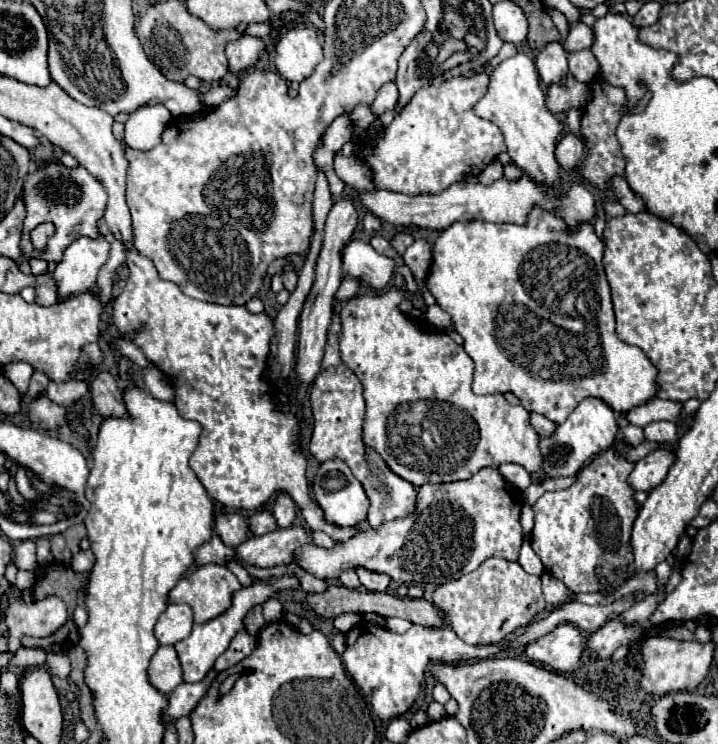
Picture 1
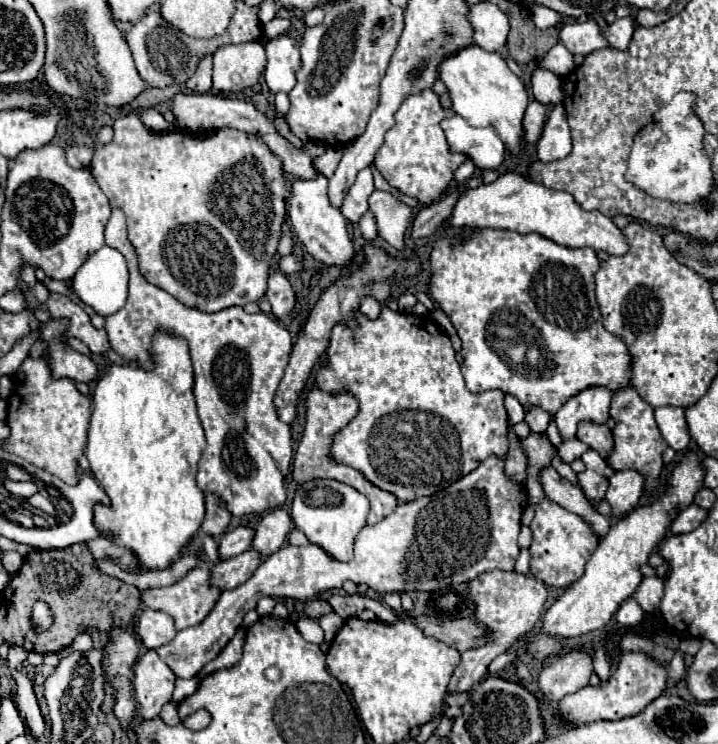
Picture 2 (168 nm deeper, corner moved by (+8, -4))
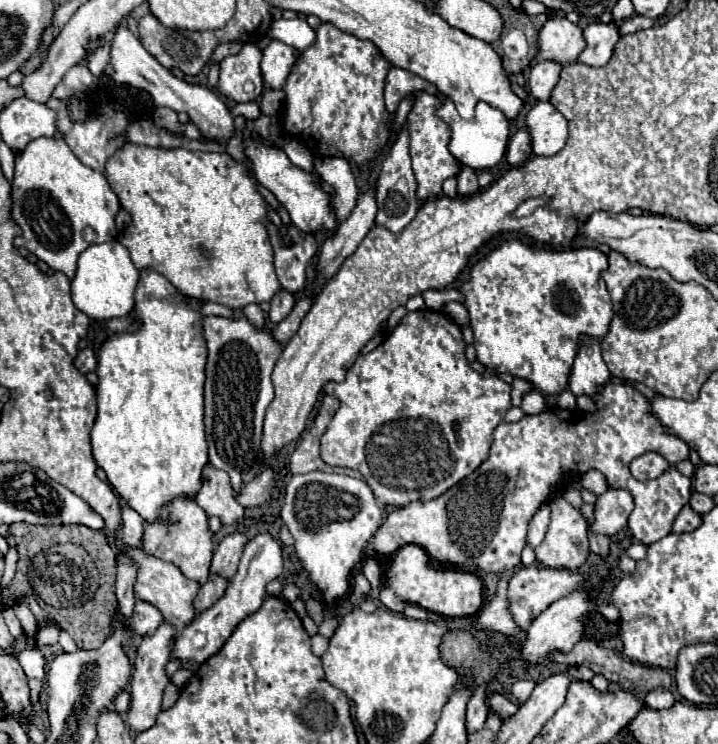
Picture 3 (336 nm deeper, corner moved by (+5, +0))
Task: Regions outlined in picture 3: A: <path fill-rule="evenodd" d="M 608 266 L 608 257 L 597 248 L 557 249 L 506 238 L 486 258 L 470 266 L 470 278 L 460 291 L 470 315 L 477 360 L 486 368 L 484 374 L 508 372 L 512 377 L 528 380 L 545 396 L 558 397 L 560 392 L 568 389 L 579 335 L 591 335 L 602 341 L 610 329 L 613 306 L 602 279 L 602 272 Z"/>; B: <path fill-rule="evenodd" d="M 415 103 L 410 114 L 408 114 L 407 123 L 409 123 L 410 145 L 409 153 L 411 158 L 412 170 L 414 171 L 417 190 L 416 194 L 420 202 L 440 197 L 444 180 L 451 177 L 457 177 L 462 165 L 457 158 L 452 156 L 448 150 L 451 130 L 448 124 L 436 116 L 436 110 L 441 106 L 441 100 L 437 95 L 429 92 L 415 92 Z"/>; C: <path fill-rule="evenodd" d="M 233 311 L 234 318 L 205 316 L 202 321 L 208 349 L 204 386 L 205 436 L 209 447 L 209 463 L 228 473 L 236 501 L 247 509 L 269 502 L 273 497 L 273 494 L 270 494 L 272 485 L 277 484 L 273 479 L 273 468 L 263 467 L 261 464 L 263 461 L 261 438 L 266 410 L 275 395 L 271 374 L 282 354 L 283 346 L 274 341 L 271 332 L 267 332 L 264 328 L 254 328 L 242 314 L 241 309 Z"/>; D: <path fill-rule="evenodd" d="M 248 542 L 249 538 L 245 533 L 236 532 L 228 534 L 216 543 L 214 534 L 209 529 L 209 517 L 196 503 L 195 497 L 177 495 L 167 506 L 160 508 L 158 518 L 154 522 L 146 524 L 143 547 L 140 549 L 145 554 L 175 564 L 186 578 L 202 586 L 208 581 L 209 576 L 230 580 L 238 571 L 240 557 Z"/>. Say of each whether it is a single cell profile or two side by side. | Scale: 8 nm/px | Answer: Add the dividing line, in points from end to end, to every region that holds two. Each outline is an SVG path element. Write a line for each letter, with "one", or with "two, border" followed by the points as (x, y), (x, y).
A: one
B: one
C: one
D: two, border (216, 543), (212, 549), (208, 568), (210, 575)

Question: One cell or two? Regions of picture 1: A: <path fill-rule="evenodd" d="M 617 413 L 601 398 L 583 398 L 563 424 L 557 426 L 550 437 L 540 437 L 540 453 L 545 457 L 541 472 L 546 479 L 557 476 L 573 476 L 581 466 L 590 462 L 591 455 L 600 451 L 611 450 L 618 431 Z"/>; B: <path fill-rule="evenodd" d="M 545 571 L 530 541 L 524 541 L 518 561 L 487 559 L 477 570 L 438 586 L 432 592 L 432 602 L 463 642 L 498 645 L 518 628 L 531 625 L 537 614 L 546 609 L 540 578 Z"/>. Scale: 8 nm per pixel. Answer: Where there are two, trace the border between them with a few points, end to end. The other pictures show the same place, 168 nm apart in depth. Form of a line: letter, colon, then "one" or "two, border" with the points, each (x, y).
A: one
B: two, border (518, 560), (518, 563), (528, 573), (533, 573), (539, 577)

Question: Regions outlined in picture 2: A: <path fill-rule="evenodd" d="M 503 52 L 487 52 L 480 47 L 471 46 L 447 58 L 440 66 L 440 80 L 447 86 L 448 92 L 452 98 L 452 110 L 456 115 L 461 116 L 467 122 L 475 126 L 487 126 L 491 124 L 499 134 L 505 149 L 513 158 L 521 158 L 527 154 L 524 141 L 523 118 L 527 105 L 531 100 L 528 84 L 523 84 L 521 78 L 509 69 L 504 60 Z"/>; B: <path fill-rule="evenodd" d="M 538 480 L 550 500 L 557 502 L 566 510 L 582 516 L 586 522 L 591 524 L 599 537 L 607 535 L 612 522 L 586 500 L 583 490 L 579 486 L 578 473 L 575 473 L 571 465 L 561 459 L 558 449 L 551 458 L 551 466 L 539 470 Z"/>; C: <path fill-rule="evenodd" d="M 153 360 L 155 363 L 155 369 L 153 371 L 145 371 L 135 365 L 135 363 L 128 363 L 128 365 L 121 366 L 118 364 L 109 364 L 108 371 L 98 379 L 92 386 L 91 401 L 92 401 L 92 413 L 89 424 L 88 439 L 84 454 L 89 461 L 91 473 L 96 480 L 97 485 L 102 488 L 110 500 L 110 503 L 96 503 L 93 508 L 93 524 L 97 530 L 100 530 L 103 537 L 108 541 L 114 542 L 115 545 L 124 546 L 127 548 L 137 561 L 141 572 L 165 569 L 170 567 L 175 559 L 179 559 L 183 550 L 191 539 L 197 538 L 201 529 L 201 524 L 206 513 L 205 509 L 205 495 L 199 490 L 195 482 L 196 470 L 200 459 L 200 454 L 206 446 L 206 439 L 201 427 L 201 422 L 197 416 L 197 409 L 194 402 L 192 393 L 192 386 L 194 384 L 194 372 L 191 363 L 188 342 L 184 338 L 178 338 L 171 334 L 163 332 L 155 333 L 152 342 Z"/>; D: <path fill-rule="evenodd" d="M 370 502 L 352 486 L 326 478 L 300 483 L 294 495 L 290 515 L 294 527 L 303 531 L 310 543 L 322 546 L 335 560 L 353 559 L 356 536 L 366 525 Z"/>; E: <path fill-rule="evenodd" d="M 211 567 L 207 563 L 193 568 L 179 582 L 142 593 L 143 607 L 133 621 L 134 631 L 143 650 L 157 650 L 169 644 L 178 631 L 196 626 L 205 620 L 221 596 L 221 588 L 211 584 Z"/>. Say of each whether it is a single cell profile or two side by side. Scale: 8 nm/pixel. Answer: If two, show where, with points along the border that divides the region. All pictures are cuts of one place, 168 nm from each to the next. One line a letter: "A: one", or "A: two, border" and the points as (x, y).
A: one
B: two, border (552, 465), (560, 475), (578, 485)
C: one
D: one
E: two, border (143, 606), (145, 605), (151, 609), (167, 613), (172, 618), (177, 631)

